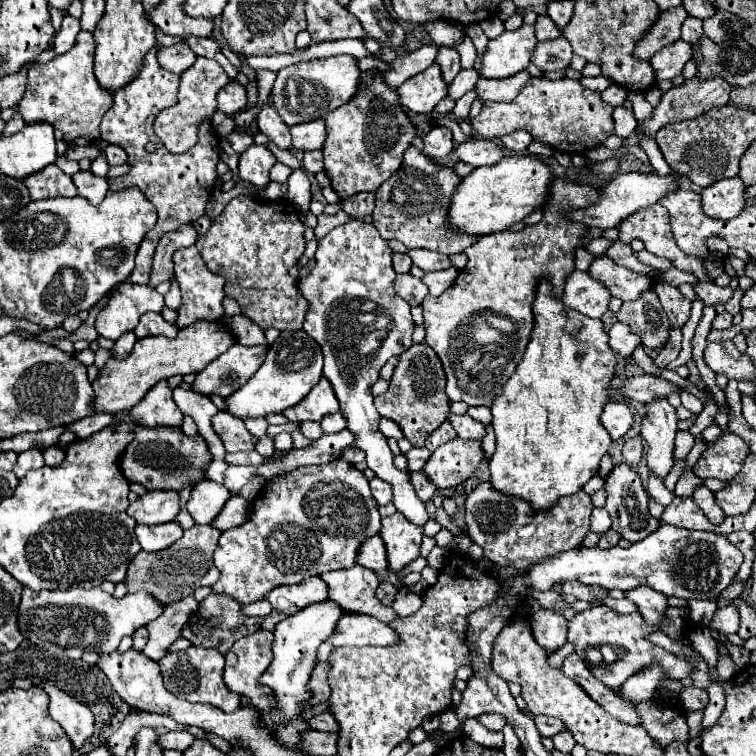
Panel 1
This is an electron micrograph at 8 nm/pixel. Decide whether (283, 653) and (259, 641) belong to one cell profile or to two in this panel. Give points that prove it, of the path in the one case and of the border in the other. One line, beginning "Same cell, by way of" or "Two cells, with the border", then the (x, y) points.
Two cells, with the border (277, 708), (278, 701), (274, 691), (269, 686), (260, 682), (262, 674), (266, 673), (273, 660), (272, 644), (274, 643), (274, 633)

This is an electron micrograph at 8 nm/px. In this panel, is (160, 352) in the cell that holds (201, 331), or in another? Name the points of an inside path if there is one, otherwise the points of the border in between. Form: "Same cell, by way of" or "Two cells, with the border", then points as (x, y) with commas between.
Same cell, by way of (184, 351)

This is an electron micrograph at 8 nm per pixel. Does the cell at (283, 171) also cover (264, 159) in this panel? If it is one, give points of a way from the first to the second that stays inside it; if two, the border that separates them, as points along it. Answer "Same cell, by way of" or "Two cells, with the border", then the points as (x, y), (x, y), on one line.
Two cells, with the border (271, 181), (269, 173), (270, 170), (274, 167), (274, 164), (277, 164), (277, 162)

